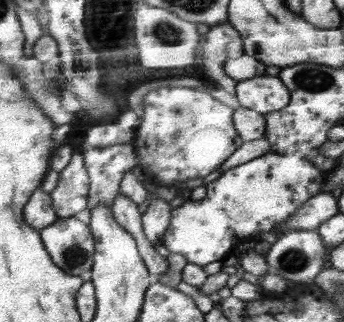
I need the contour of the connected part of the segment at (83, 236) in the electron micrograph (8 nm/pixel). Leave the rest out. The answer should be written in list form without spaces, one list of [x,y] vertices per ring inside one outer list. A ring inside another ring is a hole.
[[[75,216],[57,218],[50,226],[42,228],[45,248],[50,248],[54,264],[62,264],[72,276],[89,275],[93,265],[95,240],[88,224]]]

